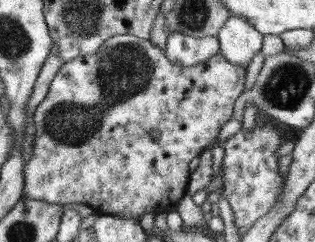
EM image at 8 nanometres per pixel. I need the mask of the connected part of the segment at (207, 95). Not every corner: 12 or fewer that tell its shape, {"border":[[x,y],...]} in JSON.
{"border":[[113,36],[33,112],[23,196],[185,196],[245,68]]}

